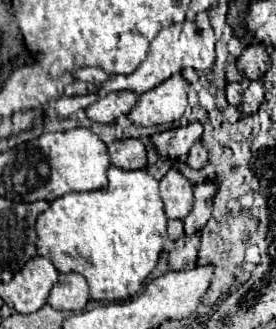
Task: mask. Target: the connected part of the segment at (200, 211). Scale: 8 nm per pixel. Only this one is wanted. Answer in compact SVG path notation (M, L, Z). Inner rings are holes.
M204 182L204 184L194 186L194 208L184 218L184 234L186 236L200 232L206 226L206 222L210 220L214 192L216 192L216 184L212 184L212 182Z

